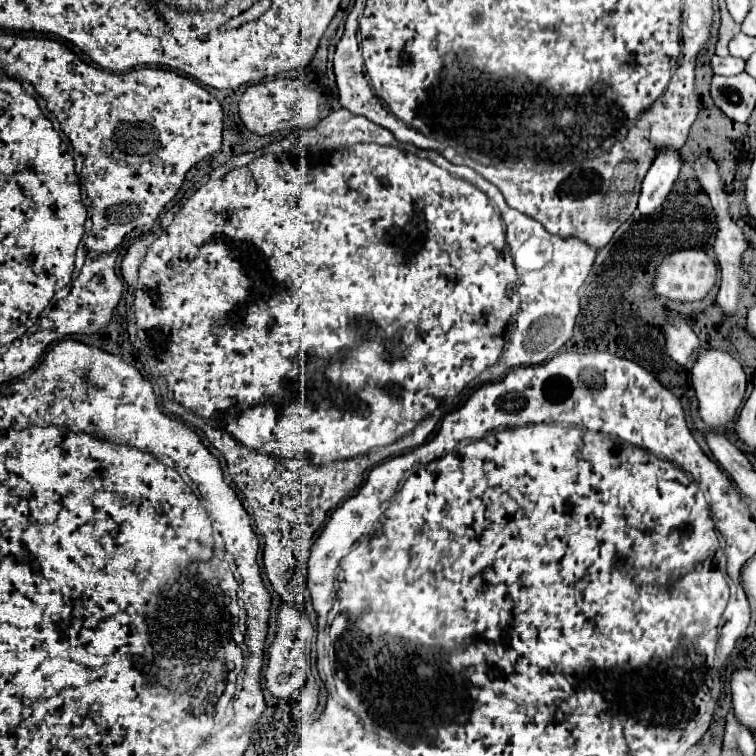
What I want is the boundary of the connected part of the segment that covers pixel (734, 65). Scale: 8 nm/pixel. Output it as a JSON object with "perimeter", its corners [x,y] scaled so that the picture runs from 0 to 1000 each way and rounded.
{"perimeter":[[[942,74],[939,85],[944,90],[944,98],[955,98],[955,101],[971,101],[971,98],[981,98],[981,93],[987,93],[987,82],[971,77],[971,74],[960,74],[960,77]]]}

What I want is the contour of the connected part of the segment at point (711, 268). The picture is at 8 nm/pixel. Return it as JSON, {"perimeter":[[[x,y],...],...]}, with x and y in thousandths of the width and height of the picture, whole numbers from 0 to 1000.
{"perimeter":[[[897,331],[884,341],[878,341],[878,347],[868,354],[862,384],[865,389],[881,392],[886,397],[918,399],[929,397],[944,381],[947,370],[950,370],[950,349],[931,331]]]}

